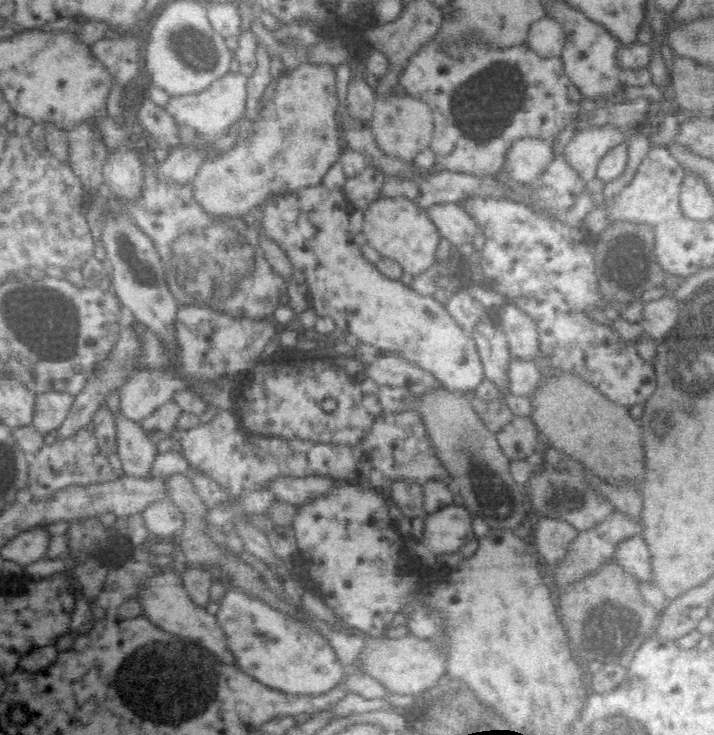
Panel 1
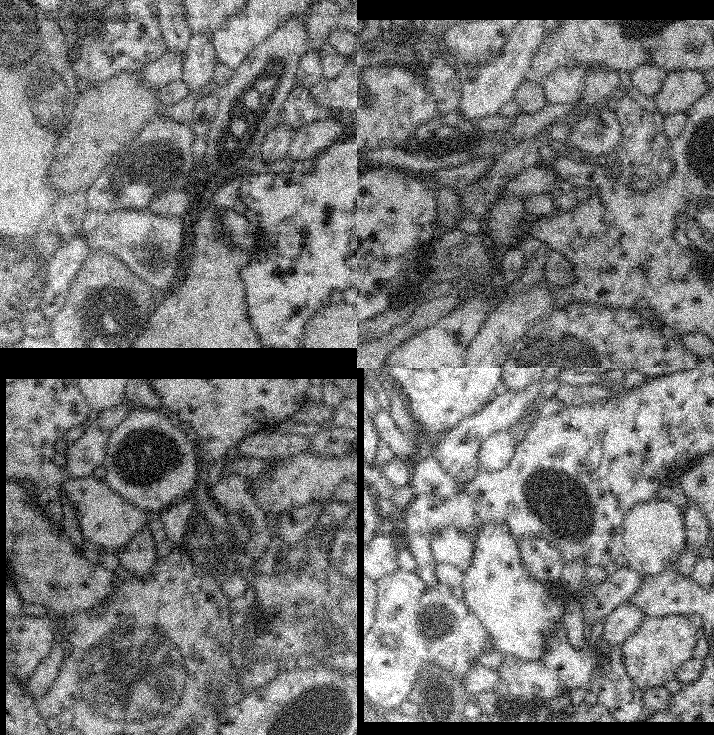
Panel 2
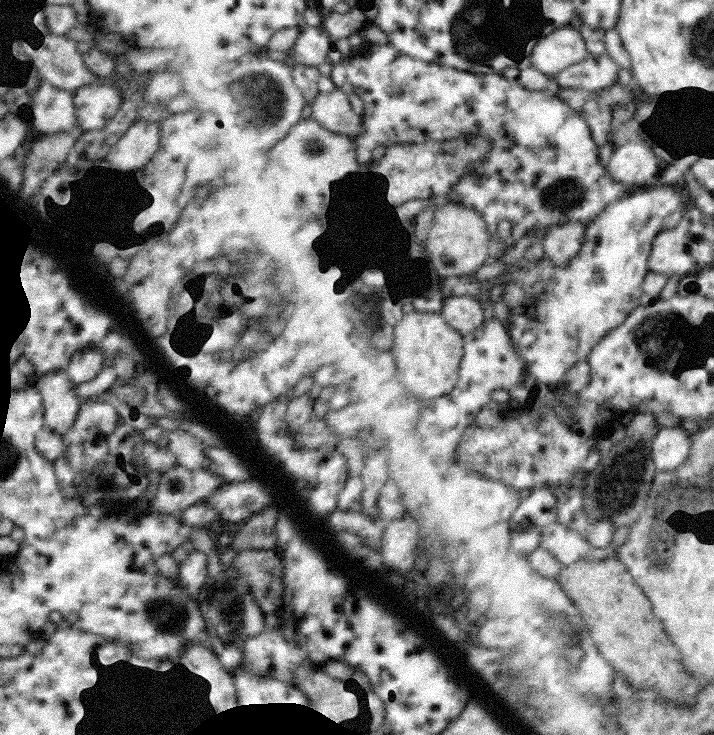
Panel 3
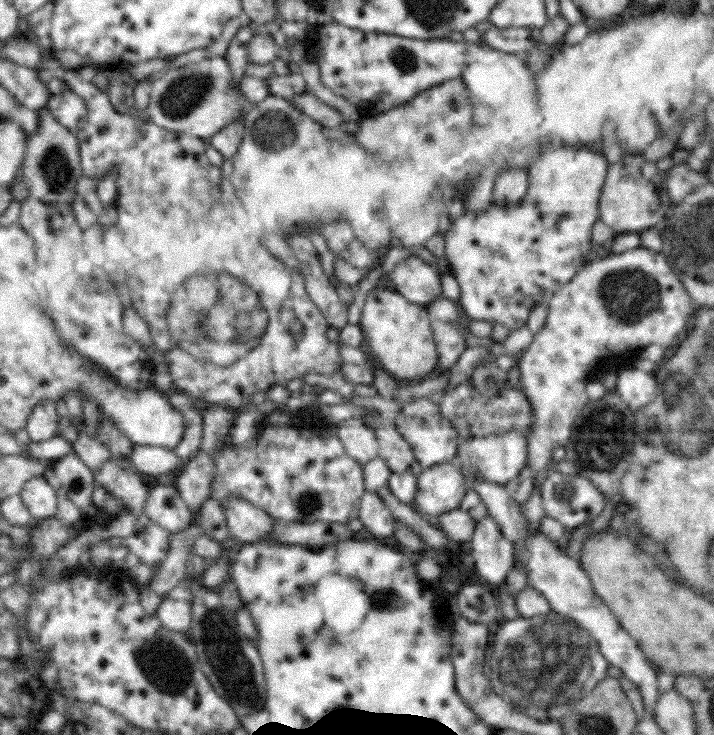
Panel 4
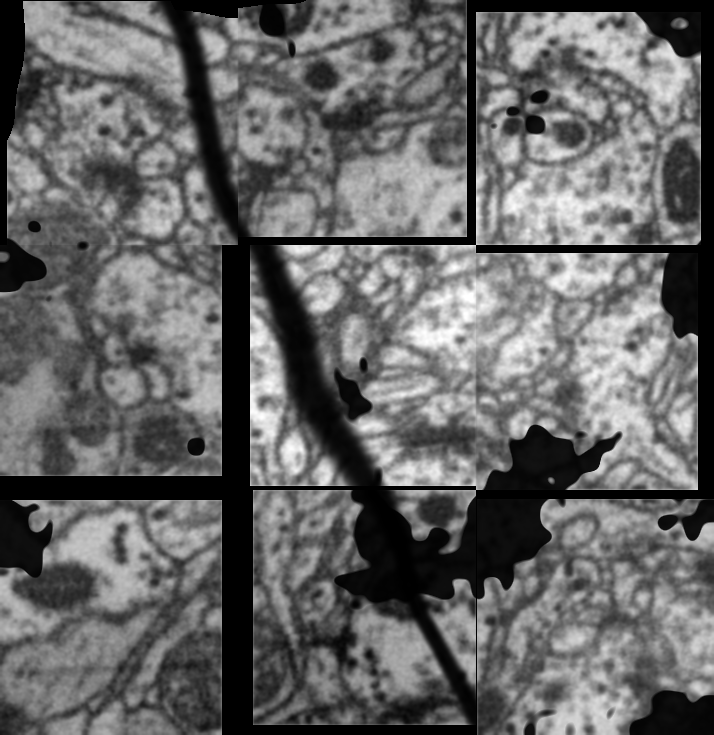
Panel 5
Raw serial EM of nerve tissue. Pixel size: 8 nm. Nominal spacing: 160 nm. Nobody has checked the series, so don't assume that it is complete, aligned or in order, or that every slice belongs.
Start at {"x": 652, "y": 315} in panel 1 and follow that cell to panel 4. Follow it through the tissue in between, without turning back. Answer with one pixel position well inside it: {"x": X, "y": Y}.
{"x": 637, "y": 389}

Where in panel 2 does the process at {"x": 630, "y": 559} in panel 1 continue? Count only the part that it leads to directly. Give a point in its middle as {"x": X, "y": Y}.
{"x": 69, "y": 261}

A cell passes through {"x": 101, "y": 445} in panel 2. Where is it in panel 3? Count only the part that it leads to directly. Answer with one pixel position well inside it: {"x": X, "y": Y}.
{"x": 333, "y": 112}

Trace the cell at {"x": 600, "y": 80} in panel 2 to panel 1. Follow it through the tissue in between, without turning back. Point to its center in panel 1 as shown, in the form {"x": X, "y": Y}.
{"x": 136, "y": 453}

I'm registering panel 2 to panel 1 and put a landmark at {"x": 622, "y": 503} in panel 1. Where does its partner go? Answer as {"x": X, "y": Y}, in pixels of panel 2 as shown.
{"x": 89, "y": 169}

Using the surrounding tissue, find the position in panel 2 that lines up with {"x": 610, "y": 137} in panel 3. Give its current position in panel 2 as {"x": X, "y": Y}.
{"x": 518, "y": 439}

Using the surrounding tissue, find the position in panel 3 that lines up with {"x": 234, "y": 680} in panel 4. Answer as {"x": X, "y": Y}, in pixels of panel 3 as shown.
{"x": 234, "y": 643}

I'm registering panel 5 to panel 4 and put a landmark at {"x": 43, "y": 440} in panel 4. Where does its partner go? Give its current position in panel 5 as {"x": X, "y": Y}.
{"x": 676, "y": 445}

